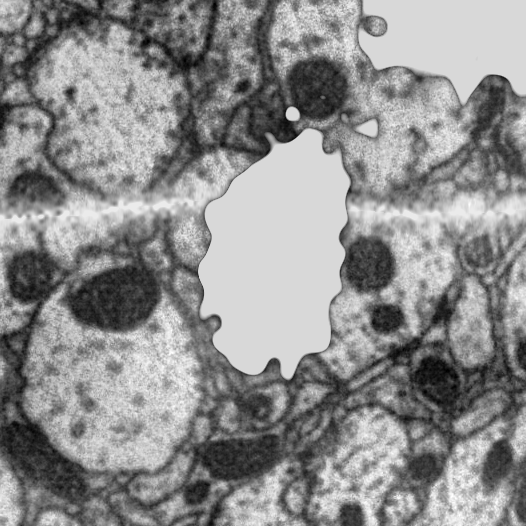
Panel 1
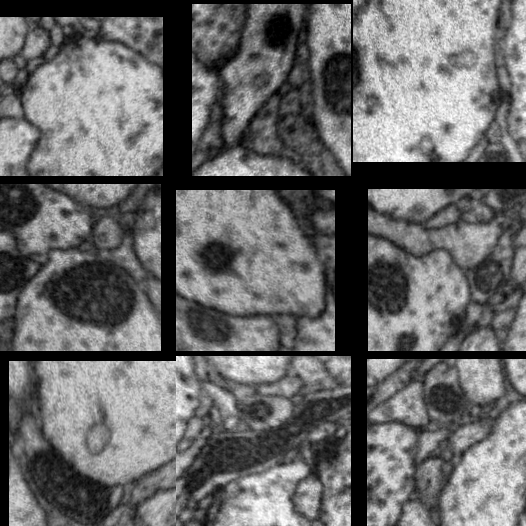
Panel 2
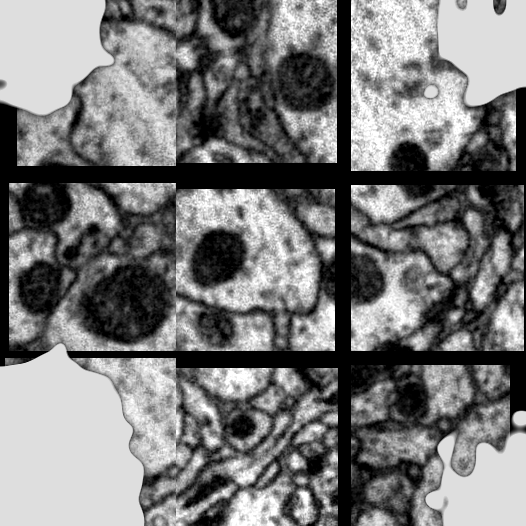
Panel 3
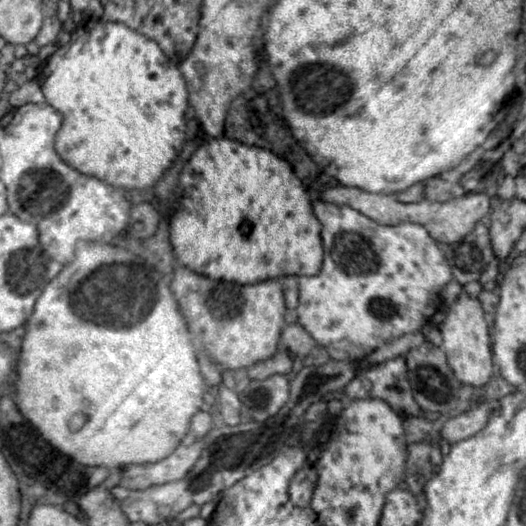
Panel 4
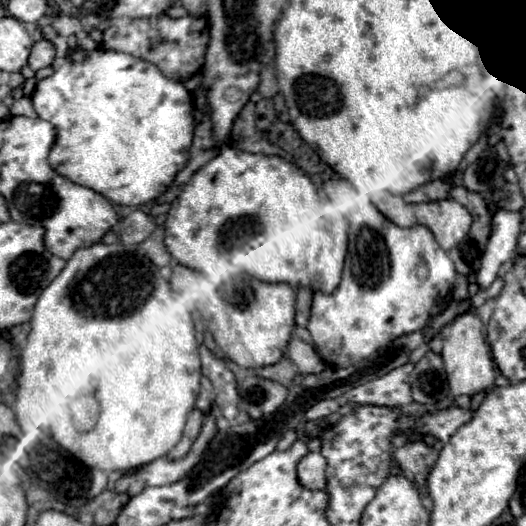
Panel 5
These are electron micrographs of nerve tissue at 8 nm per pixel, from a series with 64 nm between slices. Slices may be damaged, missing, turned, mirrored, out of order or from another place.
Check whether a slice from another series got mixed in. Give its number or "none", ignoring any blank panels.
none

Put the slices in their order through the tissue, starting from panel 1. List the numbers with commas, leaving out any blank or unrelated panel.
1, 4, 2, 5, 3

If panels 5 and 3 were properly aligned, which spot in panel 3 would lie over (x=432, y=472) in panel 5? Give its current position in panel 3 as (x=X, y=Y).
(x=410, y=497)

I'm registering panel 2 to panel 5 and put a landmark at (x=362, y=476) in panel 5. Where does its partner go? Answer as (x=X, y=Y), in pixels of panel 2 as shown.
(x=378, y=508)

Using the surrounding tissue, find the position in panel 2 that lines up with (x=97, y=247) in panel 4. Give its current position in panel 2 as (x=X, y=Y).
(x=69, y=253)

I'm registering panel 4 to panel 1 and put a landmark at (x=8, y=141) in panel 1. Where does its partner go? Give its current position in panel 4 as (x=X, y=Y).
(x=16, y=139)

